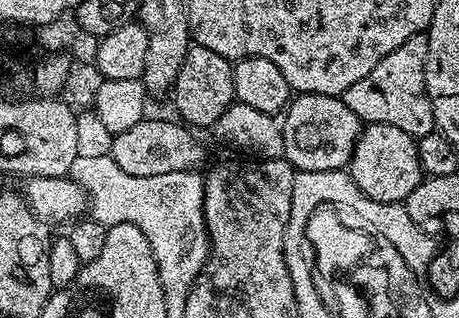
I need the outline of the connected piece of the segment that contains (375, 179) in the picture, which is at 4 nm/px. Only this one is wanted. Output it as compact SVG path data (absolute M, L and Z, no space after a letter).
M368 123L355 144L355 152L347 167L347 173L360 190L371 196L373 202L404 203L405 198L415 192L423 179L417 139L400 128L391 128L391 124Z

